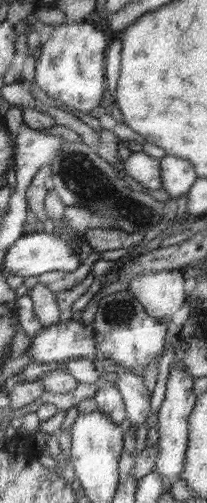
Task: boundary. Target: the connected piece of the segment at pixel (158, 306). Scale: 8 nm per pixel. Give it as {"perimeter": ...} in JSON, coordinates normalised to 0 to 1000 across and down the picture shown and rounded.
{"perimeter":[[[797,537],[700,543],[609,559],[609,575],[652,588],[700,618],[812,646],[831,628],[903,598],[913,559],[884,537]]]}

